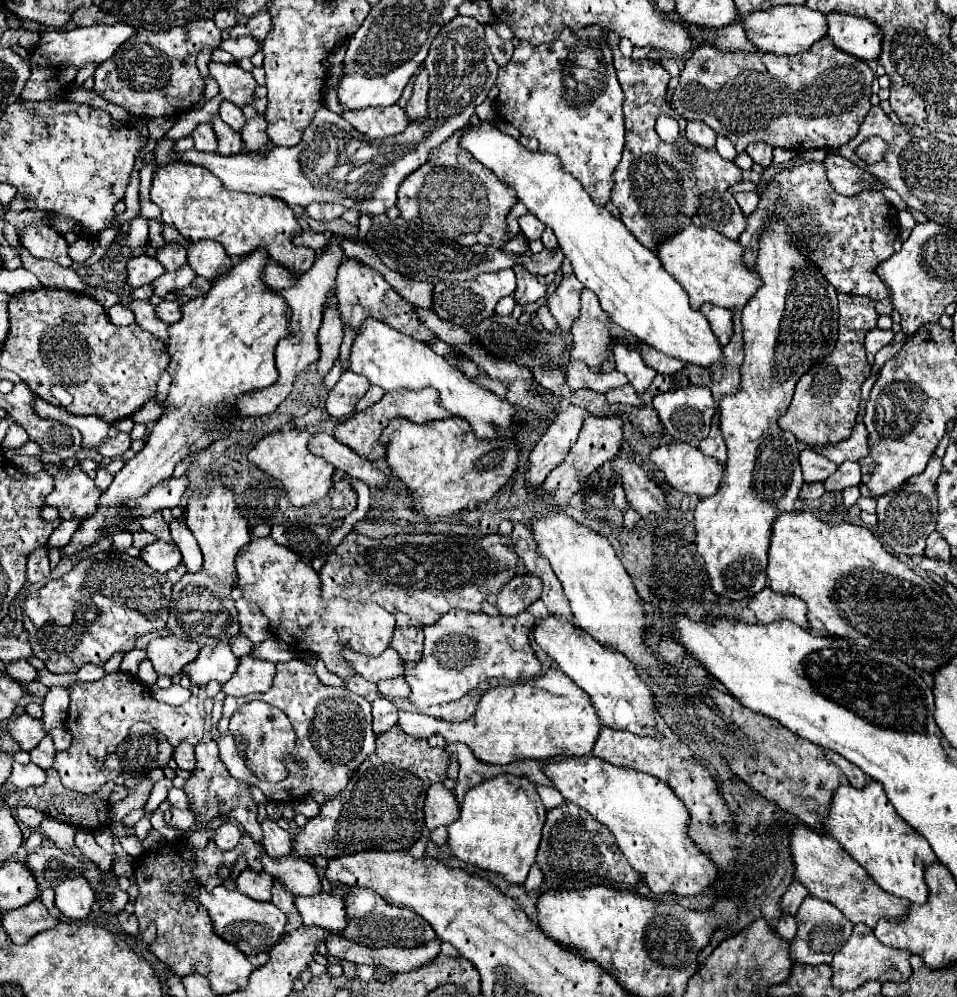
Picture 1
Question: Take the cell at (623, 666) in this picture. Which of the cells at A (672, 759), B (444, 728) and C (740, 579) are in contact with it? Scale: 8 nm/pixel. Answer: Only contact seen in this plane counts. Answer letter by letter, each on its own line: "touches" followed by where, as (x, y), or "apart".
A: touches (637, 734)
B: touches (580, 690)
C: apart

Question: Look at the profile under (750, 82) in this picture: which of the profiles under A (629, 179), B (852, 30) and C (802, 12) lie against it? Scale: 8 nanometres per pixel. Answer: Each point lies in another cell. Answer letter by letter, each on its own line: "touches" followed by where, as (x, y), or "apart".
A: touches (678, 114)
B: touches (845, 51)
C: touches (792, 54)

